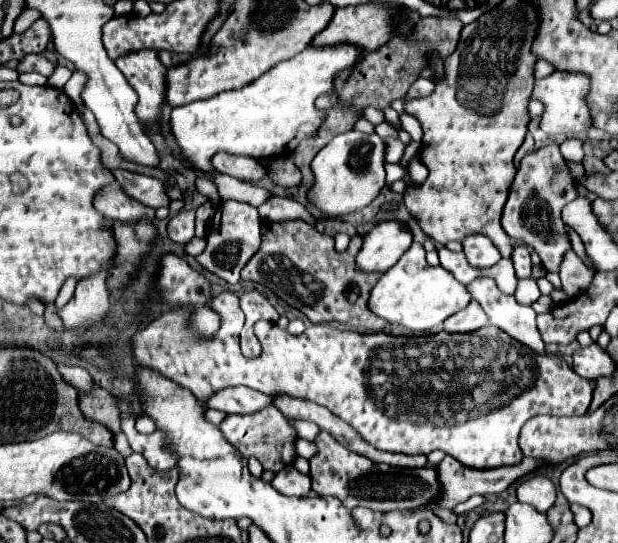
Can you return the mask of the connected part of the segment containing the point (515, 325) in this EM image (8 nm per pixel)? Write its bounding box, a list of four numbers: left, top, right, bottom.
[468,278,544,352]

